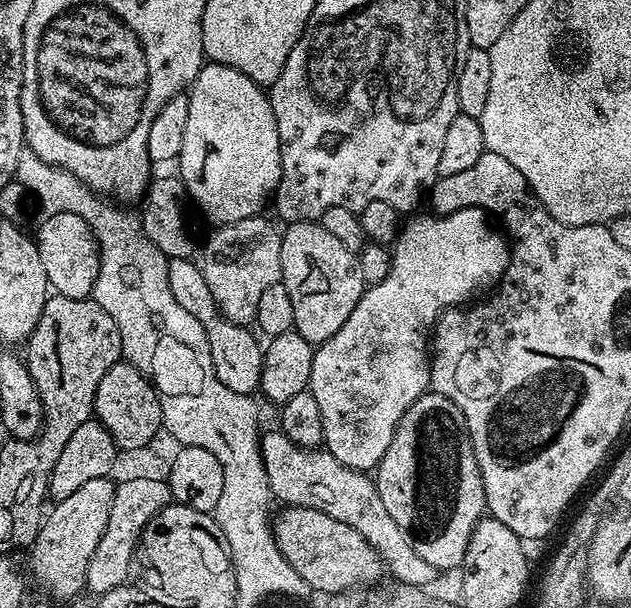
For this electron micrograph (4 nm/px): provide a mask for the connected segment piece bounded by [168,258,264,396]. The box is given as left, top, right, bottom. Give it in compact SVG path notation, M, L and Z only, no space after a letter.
M169 259L168 281L170 290L174 294L174 302L182 306L182 310L190 310L198 322L206 330L206 338L210 342L210 358L214 362L214 370L218 374L218 382L238 394L247 396L255 393L260 387L260 375L264 365L262 344L248 333L249 329L242 324L236 324L221 316L220 309L216 307L216 300L210 294L210 286L206 286L204 269L195 259L186 260Z

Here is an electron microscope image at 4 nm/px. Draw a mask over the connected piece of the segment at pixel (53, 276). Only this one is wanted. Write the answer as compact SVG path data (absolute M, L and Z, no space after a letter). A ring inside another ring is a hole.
M59 212L53 216L45 215L40 229L34 232L38 246L38 258L42 258L42 266L46 270L51 291L66 298L79 300L91 297L92 287L98 278L100 265L100 249L96 247L96 239L90 226L78 214Z

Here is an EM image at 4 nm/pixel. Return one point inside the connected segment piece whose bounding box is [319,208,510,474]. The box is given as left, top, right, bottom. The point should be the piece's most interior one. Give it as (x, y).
(438, 262)

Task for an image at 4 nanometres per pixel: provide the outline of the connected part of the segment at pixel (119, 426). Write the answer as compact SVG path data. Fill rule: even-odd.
M121 362L110 366L106 374L102 374L102 382L98 382L96 391L95 419L110 434L117 449L135 450L150 442L162 429L162 406L160 395L146 377L133 364Z

